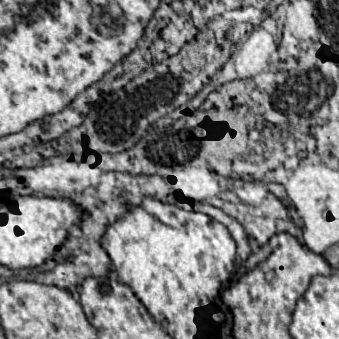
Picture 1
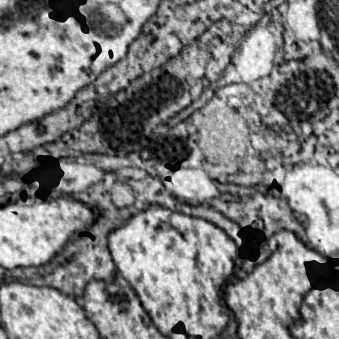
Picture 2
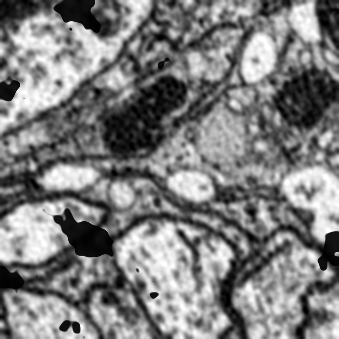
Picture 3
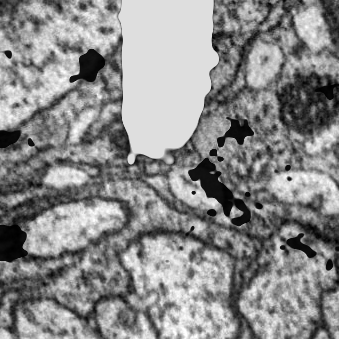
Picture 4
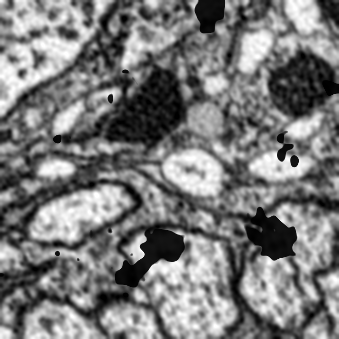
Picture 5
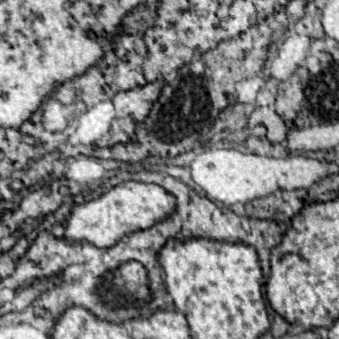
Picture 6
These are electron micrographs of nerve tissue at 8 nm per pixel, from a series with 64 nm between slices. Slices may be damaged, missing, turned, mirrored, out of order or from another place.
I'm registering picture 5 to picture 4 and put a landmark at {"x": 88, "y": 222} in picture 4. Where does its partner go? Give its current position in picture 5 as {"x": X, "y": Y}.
{"x": 82, "y": 210}

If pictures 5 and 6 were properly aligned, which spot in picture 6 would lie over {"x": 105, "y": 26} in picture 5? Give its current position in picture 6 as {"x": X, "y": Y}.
{"x": 137, "y": 27}

